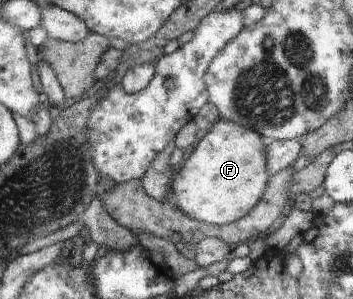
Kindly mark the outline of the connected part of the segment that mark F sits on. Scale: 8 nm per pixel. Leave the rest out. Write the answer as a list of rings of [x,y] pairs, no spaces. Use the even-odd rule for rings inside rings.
[[[221,119],[200,139],[191,157],[175,174],[170,199],[191,219],[209,225],[235,223],[251,212],[267,188],[269,174],[261,135]]]

